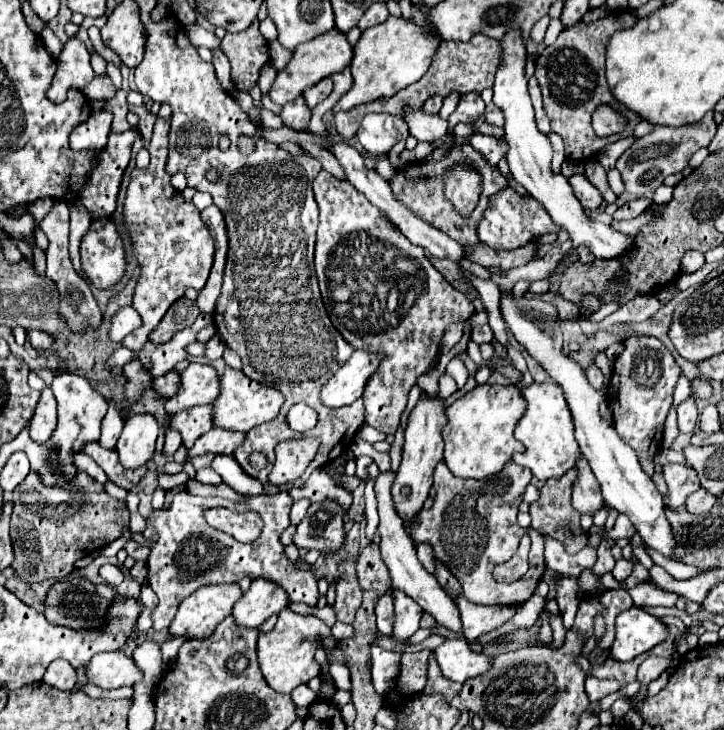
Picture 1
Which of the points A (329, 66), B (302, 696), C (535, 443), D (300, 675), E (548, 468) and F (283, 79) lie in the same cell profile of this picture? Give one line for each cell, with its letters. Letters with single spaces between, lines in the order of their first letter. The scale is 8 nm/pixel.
A F
B
C E
D

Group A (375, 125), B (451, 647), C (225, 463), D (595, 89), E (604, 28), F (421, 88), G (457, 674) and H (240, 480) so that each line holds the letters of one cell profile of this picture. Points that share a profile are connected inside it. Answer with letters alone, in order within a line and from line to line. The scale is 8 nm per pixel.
A
B G
C H
D E
F

